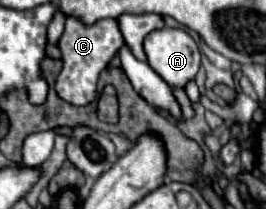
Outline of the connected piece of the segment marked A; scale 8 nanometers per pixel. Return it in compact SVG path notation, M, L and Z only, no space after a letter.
M161 28L145 38L149 66L171 86L185 88L201 66L201 52L185 30Z

